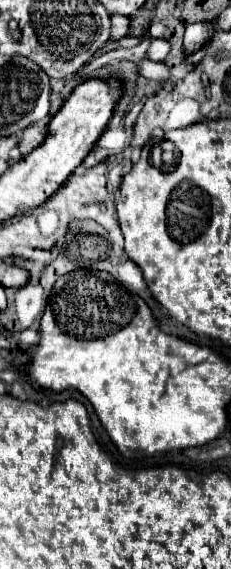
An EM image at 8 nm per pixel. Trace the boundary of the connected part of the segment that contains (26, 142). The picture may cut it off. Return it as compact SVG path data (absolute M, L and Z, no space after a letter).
M30 125L28 129L24 129L22 131L22 135L20 135L20 153L22 155L30 155L38 145L42 145L42 141L46 139L46 129L42 129L42 127L38 127L38 125Z

